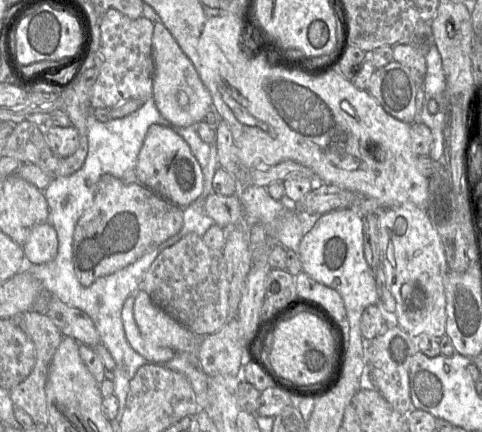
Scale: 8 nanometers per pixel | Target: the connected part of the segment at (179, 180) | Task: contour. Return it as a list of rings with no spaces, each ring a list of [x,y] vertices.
[[[152,124],[139,152],[135,173],[143,186],[185,208],[197,200],[204,188],[204,174],[188,143],[173,130]]]

